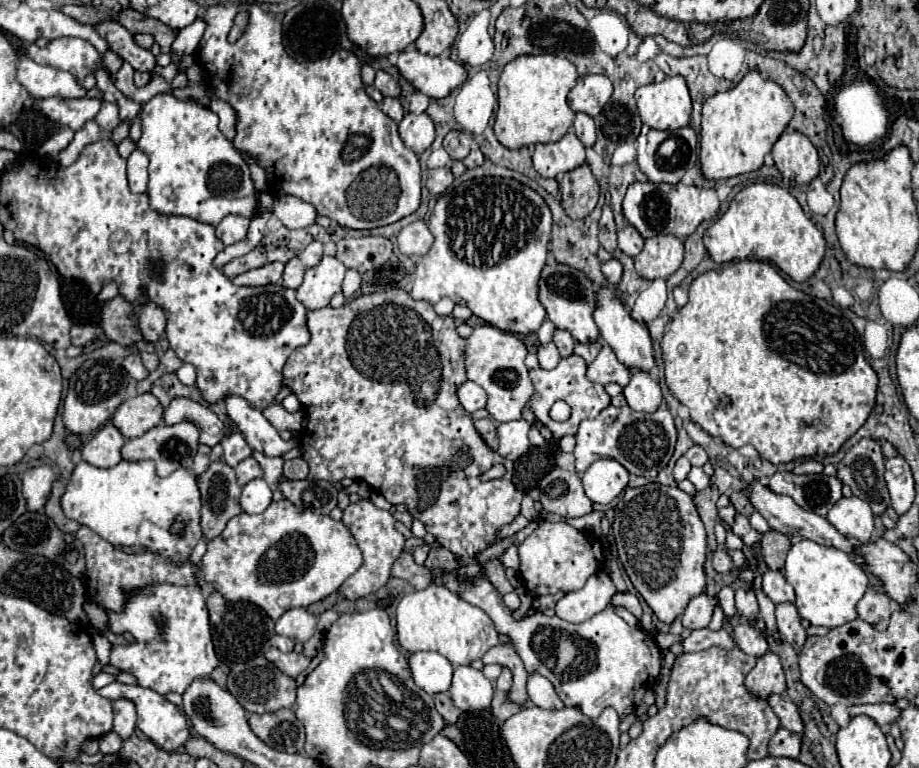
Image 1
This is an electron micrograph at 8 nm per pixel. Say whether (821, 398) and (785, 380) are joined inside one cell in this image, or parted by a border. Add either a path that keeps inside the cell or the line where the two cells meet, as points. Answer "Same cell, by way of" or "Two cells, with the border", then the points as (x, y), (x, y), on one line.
Same cell, by way of (804, 387)

